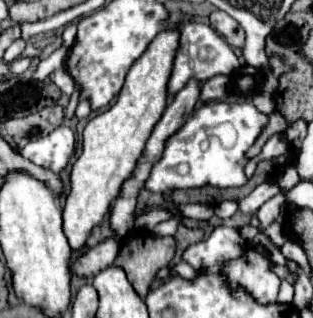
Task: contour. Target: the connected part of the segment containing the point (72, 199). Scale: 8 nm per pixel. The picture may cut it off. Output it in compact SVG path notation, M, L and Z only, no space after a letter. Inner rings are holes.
M179 28L161 30L147 50L135 60L125 76L125 84L117 96L117 102L99 112L83 130L83 152L73 164L71 188L67 192L63 208L63 234L71 250L85 246L89 234L109 214L111 204L121 192L125 180L135 172L137 160L143 156L145 142L149 140L155 124L161 120L167 108L167 84L173 70L173 58L179 48Z

